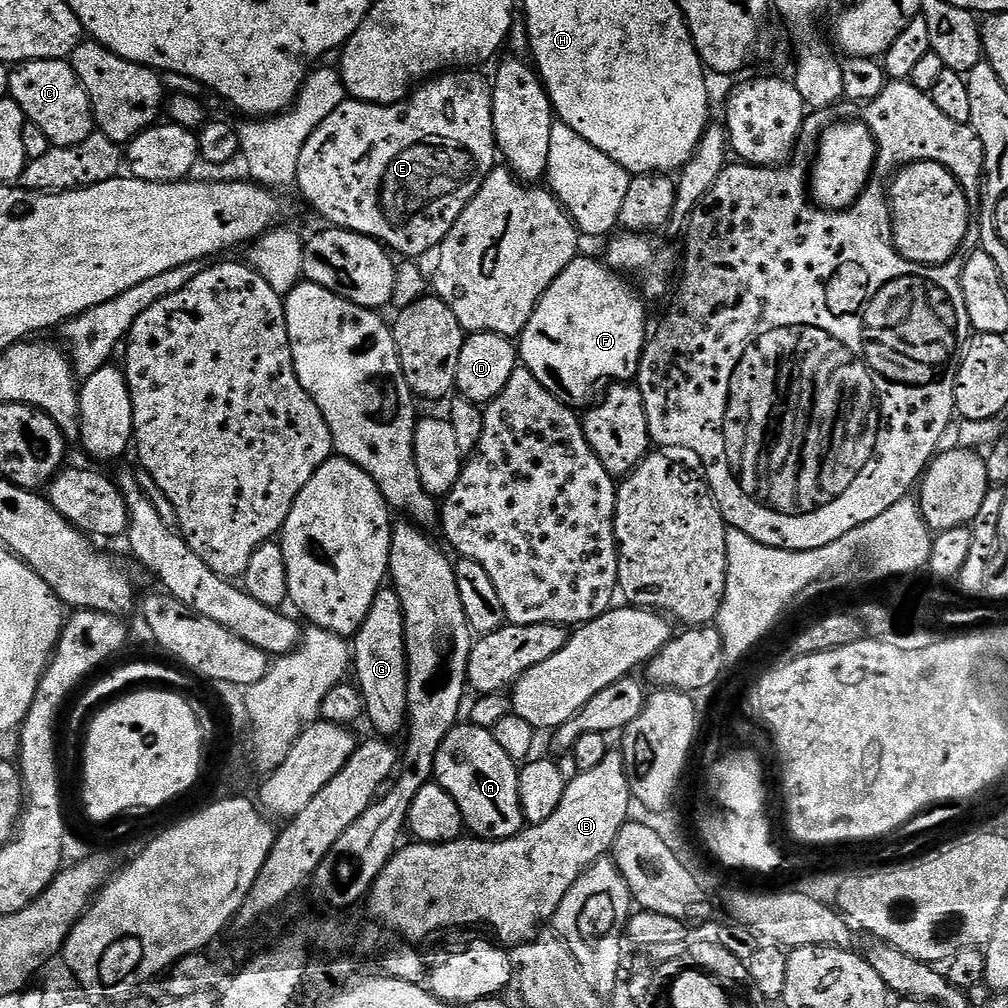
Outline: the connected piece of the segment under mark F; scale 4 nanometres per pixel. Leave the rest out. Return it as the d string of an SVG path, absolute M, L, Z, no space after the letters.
M584 254L577 255L570 266L566 266L566 270L554 278L538 302L530 322L526 322L524 331L518 337L519 363L528 368L530 374L534 374L534 378L538 378L538 382L542 382L542 386L554 394L554 398L573 410L583 409L593 399L591 396L596 384L603 380L632 382L640 371L640 356L644 353L646 343L644 323L648 316L644 313L643 302L636 297L630 285L624 284L624 280L625 277L609 268L607 263L600 261L599 264L596 260L587 260Z

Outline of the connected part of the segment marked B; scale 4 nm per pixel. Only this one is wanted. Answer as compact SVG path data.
M610 750L594 770L577 772L565 783L562 802L558 802L558 810L554 810L546 822L525 827L509 840L451 840L448 844L452 848L452 930L462 929L463 924L492 924L496 932L512 932L516 942L533 939L537 935L536 927L555 917L570 886L597 860L613 851L621 830L630 820L628 807L633 804L623 755Z

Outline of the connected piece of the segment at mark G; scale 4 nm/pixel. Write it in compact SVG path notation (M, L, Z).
M385 586L380 589L380 593L374 598L374 602L370 606L370 614L366 614L366 622L362 622L362 626L357 630L354 643L350 648L350 660L354 665L354 672L356 668L356 679L354 679L354 684L356 688L359 689L361 698L364 700L364 713L366 720L369 720L372 723L372 728L377 737L380 738L395 738L394 736L398 735L400 732L405 731L406 725L408 723L408 710L407 710L407 650L404 645L404 615L402 614L402 602L398 598L396 589L391 586Z

